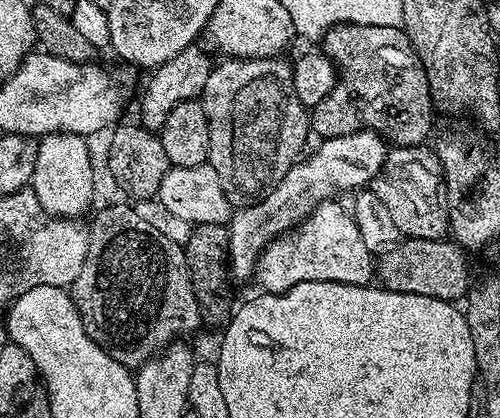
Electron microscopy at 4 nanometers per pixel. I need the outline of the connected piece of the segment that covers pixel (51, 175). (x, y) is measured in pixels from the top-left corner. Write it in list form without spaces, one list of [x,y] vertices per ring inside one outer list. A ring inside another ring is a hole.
[[[46,134],[37,141],[36,144],[36,159],[34,160],[34,168],[32,169],[32,180],[30,183],[31,193],[36,194],[39,204],[46,211],[52,215],[53,218],[71,218],[73,220],[79,219],[80,213],[87,208],[92,202],[92,154],[88,151],[89,139],[83,134]]]

